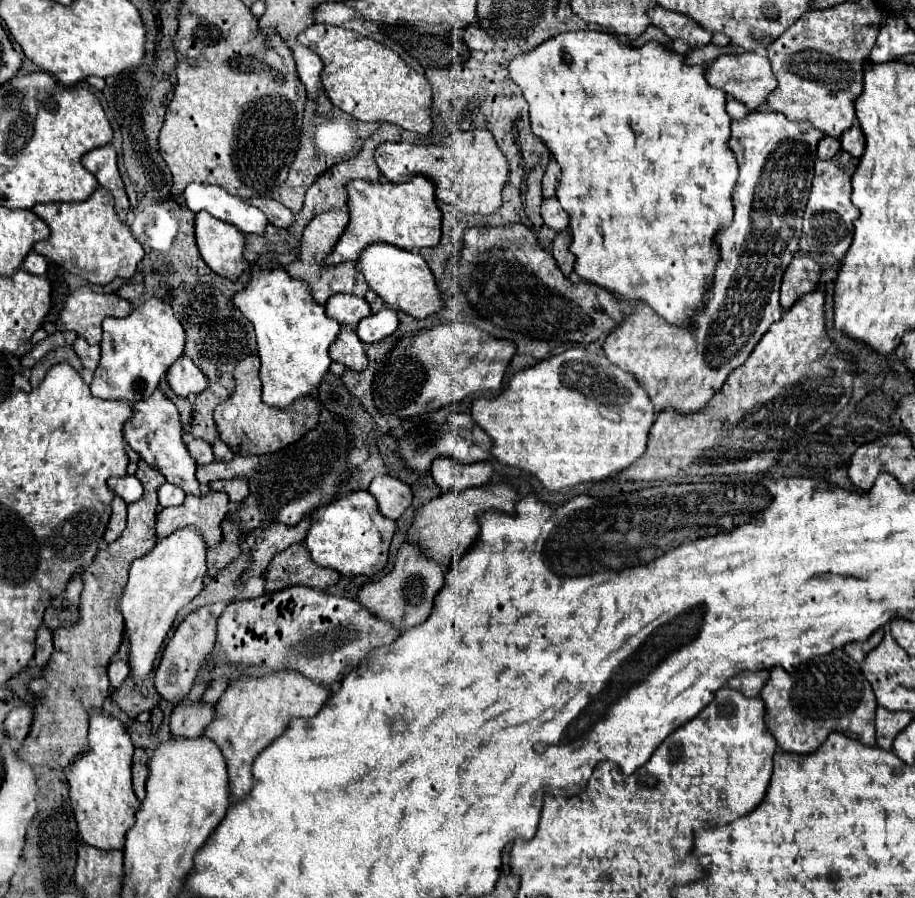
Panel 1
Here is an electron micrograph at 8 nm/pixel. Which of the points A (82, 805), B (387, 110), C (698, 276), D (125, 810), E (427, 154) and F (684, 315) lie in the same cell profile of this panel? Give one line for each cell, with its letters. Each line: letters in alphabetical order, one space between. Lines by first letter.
A D
B
C F
E

